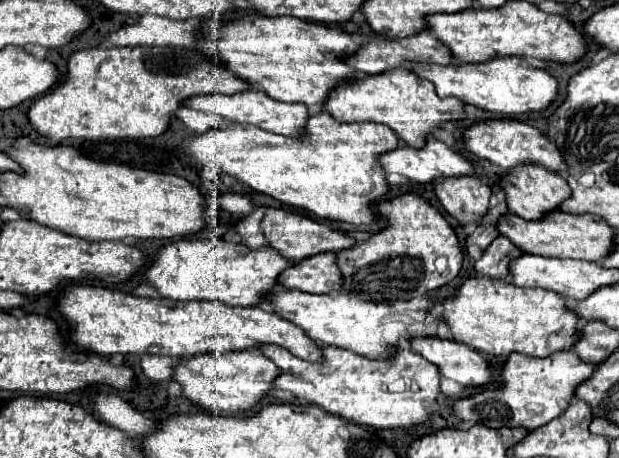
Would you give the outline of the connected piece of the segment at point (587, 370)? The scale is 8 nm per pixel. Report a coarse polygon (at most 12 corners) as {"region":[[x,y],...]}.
{"region":[[512,353],[502,385],[454,401],[470,425],[538,429],[596,363]]}

